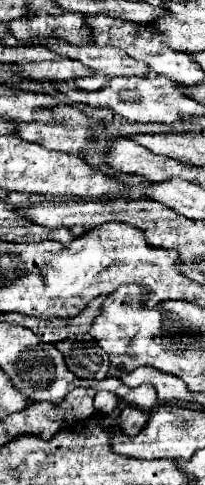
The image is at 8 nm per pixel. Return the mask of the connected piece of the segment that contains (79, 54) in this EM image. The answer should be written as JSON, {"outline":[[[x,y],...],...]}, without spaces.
{"outline":[[[48,41],[50,51],[54,51],[60,57],[78,59],[86,67],[92,69],[90,77],[76,79],[76,85],[86,91],[98,91],[106,81],[114,77],[150,77],[148,65],[130,59],[122,49],[116,47],[96,47],[96,45],[84,45],[74,47],[62,41]]]}

